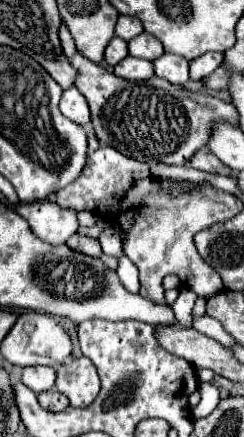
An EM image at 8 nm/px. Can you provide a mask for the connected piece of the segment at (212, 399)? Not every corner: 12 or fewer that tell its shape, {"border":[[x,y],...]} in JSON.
{"border":[[199,384],[201,402],[191,410],[193,418],[207,416],[219,404],[219,388]]}

